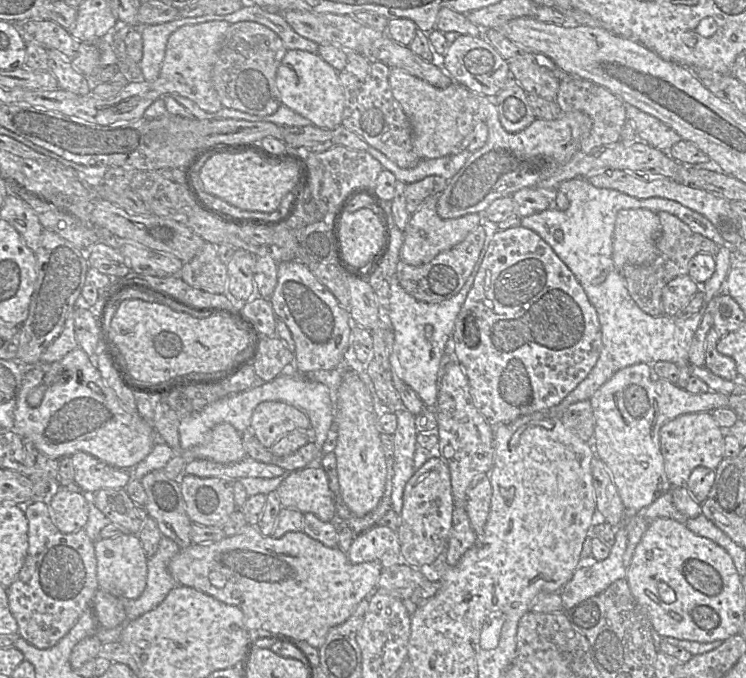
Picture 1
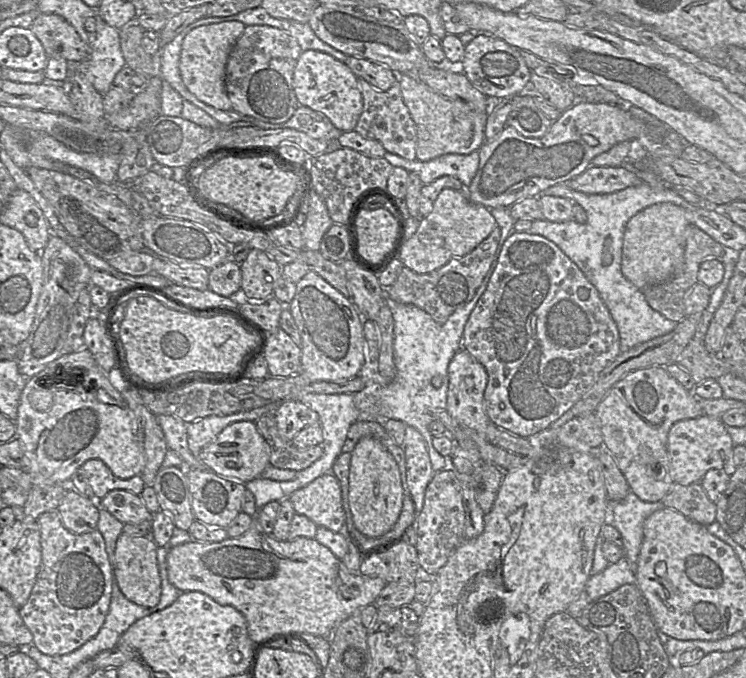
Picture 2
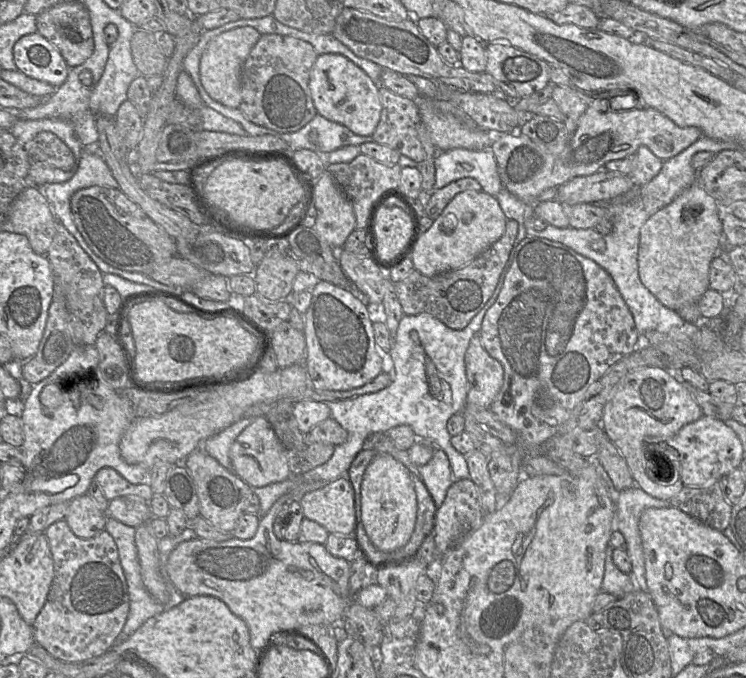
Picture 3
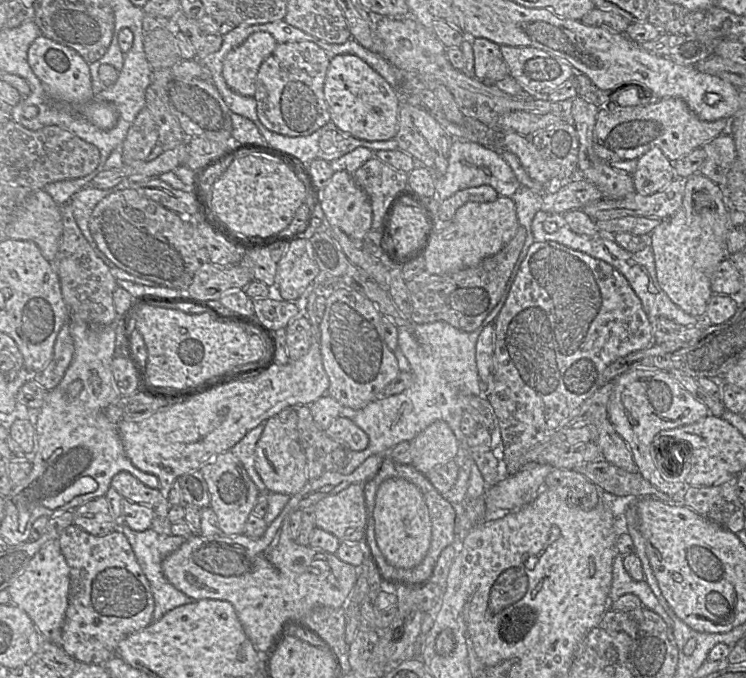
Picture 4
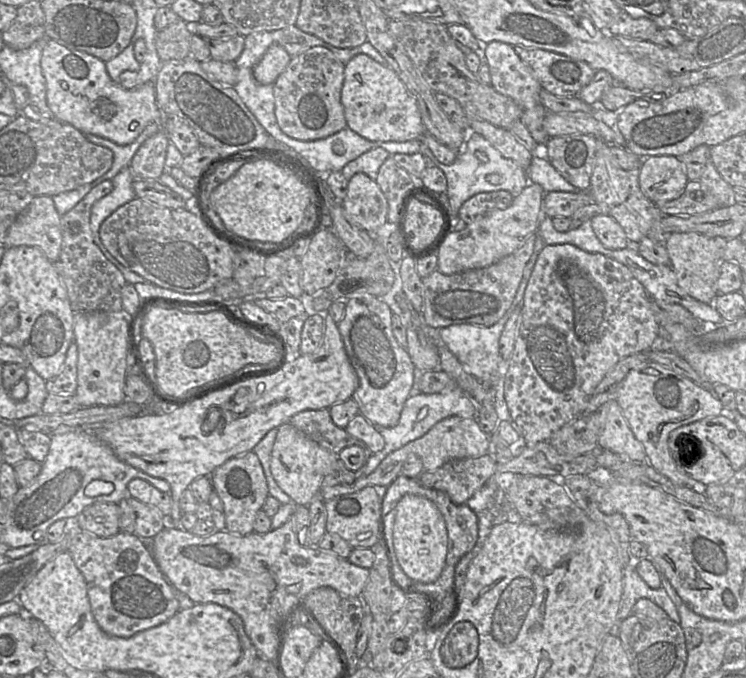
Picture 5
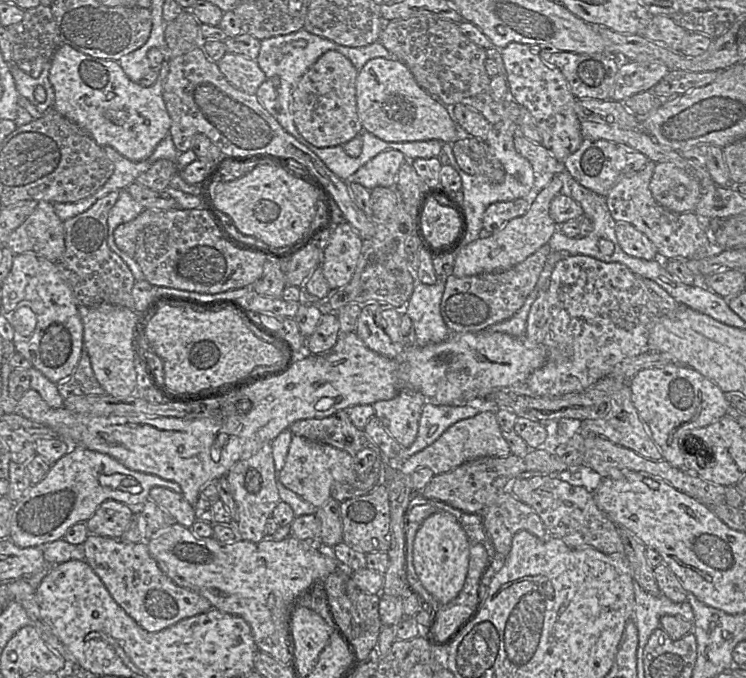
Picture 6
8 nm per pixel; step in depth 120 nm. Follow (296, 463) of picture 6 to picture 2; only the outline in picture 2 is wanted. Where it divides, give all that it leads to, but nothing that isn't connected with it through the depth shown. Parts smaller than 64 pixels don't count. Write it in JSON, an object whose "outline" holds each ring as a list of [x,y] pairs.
{"outline":[[[238,421],[229,424],[199,454],[199,459],[213,472],[242,483],[261,477],[270,464],[271,447],[259,433],[255,422]]]}

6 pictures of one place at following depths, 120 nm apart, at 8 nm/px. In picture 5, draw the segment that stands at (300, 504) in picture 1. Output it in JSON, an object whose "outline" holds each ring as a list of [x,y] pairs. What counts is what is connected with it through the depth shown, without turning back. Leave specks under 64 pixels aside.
{"outline":[[[371,485],[357,492],[324,501],[327,511],[327,532],[339,535],[353,548],[372,549],[383,536],[382,501],[385,492],[386,488]]]}

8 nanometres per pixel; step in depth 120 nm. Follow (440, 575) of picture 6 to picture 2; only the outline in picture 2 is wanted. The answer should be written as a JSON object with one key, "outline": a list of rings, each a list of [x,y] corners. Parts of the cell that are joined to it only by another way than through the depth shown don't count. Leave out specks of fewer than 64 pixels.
{"outline":[[[361,438],[351,452],[348,500],[355,527],[367,537],[383,536],[399,519],[404,502],[399,466],[392,454],[375,438]]]}

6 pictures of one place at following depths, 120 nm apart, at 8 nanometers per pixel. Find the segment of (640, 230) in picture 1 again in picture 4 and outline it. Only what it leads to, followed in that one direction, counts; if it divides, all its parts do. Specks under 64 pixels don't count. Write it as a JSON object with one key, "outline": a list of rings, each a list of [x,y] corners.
{"outline":[[[693,174],[683,181],[684,191],[680,208],[653,229],[648,236],[656,268],[656,278],[660,288],[671,301],[685,313],[694,317],[703,317],[707,303],[712,296],[711,277],[718,264],[727,257],[726,238],[730,230],[729,217],[725,203],[725,190],[704,175]]]}

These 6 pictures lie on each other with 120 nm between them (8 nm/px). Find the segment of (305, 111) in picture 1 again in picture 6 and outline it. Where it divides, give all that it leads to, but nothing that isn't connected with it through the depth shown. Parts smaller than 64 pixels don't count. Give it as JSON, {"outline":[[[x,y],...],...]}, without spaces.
{"outline":[[[373,58],[358,71],[356,98],[363,130],[387,142],[439,140],[454,143],[470,137],[444,105],[416,82],[408,67],[398,59]]]}

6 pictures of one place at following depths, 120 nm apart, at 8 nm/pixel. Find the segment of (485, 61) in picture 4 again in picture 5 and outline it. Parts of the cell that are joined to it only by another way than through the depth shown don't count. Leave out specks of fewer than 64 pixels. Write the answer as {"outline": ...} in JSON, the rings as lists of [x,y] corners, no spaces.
{"outline":[[[492,41],[487,43],[485,49],[489,72],[491,76],[491,86],[502,95],[513,99],[522,109],[521,122],[528,128],[532,137],[540,145],[544,145],[550,136],[543,127],[543,122],[549,112],[540,101],[540,92],[543,90],[541,84],[534,76],[531,68],[526,65],[516,54],[514,46]]]}

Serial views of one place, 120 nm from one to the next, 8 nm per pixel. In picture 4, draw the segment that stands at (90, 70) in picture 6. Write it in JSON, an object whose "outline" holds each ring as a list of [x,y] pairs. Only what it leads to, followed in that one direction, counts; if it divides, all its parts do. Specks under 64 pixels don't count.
{"outline":[[[41,35],[30,45],[27,61],[52,100],[68,105],[100,129],[110,130],[116,126],[119,118],[116,107],[95,96],[89,64],[78,52]]]}

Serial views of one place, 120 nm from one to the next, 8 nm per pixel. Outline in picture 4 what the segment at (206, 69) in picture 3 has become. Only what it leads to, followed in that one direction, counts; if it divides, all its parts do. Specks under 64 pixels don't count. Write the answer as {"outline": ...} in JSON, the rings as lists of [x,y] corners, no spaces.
{"outline":[[[255,32],[231,50],[222,67],[222,76],[228,87],[239,95],[253,97],[258,70],[277,44],[271,34]]]}

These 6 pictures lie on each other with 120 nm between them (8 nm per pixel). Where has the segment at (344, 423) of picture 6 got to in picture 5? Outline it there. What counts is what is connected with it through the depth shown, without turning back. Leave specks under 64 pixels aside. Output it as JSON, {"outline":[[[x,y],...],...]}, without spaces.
{"outline":[[[328,409],[304,410],[294,415],[289,422],[321,447],[336,454],[350,446],[367,449],[364,442],[335,425]]]}

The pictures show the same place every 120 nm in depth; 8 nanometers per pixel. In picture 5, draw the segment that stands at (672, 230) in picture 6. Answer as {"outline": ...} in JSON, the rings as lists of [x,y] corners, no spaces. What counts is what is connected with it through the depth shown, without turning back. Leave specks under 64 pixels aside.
{"outline":[[[598,140],[589,193],[592,201],[600,206],[602,215],[612,217],[622,227],[630,243],[650,239],[665,244],[670,235],[664,234],[661,229],[661,220],[665,215],[642,193],[639,186],[639,169],[623,170],[614,165],[610,157],[610,146],[603,140]]]}

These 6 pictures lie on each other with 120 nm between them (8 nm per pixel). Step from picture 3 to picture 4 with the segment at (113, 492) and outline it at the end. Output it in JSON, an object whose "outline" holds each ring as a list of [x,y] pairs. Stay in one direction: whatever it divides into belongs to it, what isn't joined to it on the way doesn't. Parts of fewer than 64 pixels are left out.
{"outline":[[[127,471],[117,473],[111,480],[111,487],[123,498],[150,507],[154,507],[162,495],[159,489],[144,485]]]}

